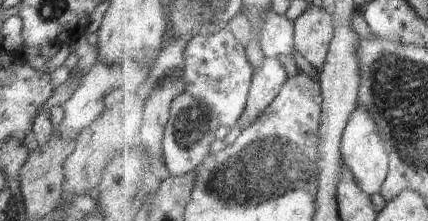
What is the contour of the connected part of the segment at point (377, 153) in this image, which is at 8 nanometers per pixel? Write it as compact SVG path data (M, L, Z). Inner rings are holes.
M360 107L352 116L343 137L341 150L345 164L349 167L349 170L353 171L357 182L364 188L365 192L370 196L381 194L386 180L389 178L391 157L389 152L386 151L384 139L381 138L380 128L376 126L370 112L366 112L363 107Z

